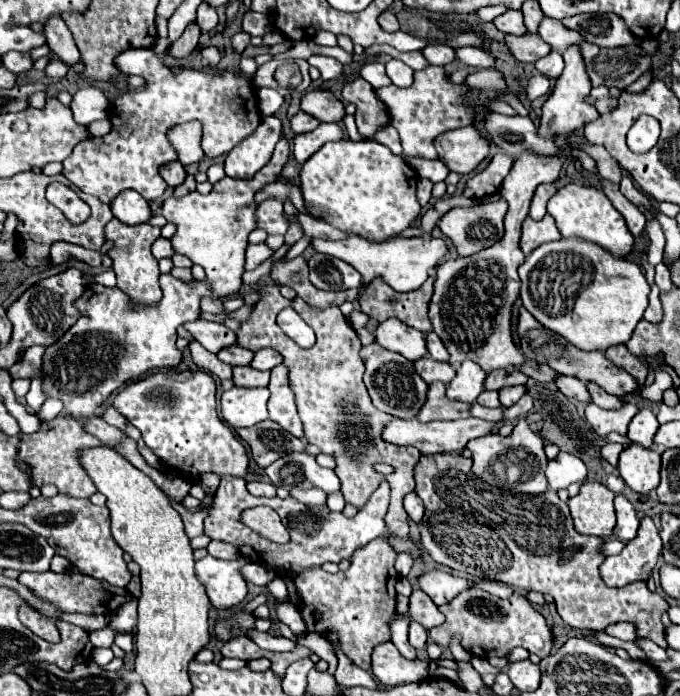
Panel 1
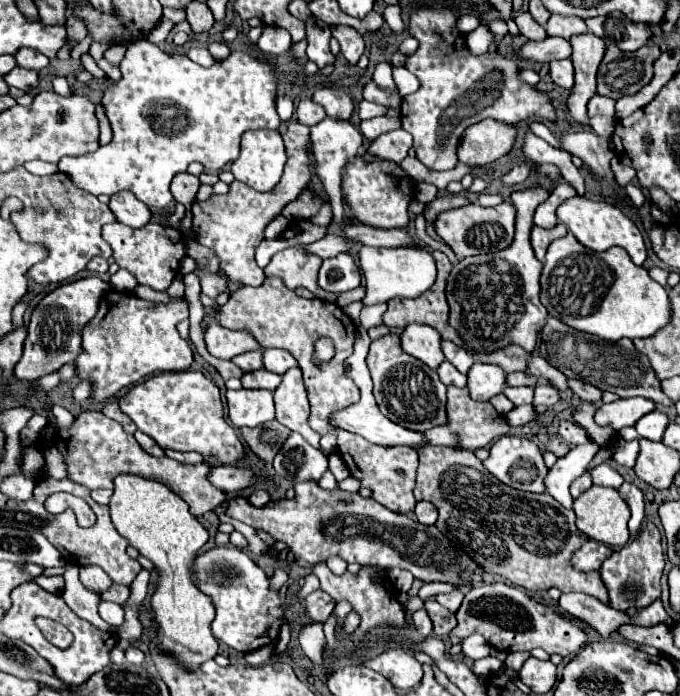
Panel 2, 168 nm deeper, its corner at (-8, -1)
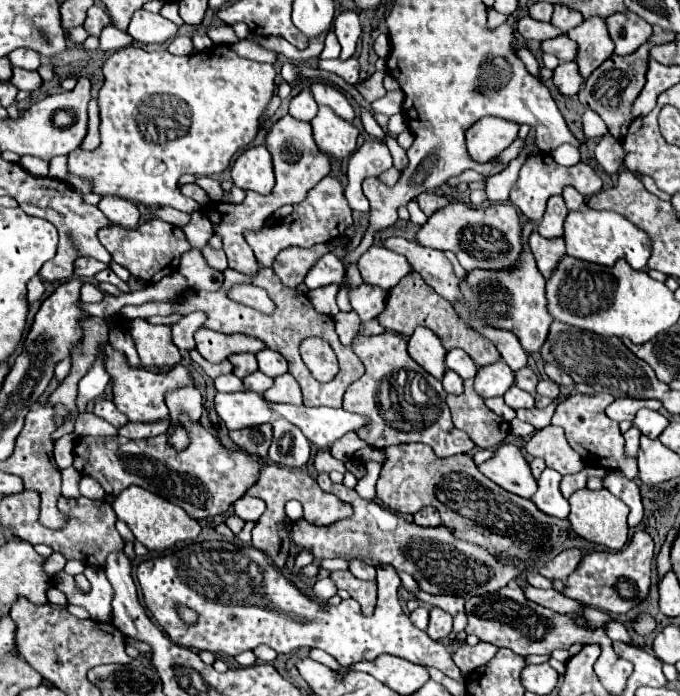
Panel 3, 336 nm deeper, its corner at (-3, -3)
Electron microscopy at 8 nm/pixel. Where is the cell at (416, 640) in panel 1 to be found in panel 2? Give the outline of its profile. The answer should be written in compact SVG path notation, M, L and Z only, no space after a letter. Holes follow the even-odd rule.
M424 607L418 609L418 611L412 615L412 621L414 621L416 631L418 631L422 637L432 635L432 621L430 621L430 617L428 617L428 613L426 613Z

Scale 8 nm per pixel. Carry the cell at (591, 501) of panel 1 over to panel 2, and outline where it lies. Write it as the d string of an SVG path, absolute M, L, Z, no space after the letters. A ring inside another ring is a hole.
M592 485L588 491L584 491L580 497L574 499L574 513L576 513L576 527L584 535L588 535L588 539L606 543L608 547L622 547L628 543L628 539L630 539L630 531L628 531L630 509L628 509L626 501L618 495L616 489Z

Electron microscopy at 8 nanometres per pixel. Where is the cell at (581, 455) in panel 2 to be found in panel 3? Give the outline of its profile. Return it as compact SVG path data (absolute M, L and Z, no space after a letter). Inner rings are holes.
M545 469L537 481L539 489L531 499L543 513L565 519L569 515L569 503L561 495L559 483L561 483L561 473L557 473L555 469Z

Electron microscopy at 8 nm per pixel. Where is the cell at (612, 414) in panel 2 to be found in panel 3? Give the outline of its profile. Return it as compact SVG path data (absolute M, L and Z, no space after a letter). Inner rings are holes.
M623 397L623 399L615 399L605 409L605 413L607 413L609 419L621 423L621 421L633 421L635 413L639 409L643 409L643 407L657 411L661 407L661 401L657 401L657 399L631 399L631 397Z

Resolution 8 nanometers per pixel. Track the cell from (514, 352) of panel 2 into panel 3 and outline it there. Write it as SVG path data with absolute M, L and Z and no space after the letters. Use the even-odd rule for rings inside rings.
M411 271L411 275L407 275L407 279L403 279L403 283L399 283L397 287L393 287L389 291L389 299L387 299L387 307L383 309L383 313L377 317L377 321L387 329L387 331L393 331L393 333L399 333L399 335L405 335L409 337L415 327L423 325L423 327L429 327L443 343L445 349L463 349L473 361L475 365L491 365L491 363L497 363L501 361L501 355L497 351L497 347L481 337L479 333L473 333L469 331L463 321L459 319L459 315L455 313L455 309L451 307L451 303L447 299L443 299L435 289L431 289L419 273Z

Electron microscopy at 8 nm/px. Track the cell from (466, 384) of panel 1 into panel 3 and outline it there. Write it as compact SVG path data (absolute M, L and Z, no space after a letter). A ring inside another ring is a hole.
M503 361L487 367L479 367L473 383L475 393L481 395L483 399L501 397L511 385L513 385L513 373Z

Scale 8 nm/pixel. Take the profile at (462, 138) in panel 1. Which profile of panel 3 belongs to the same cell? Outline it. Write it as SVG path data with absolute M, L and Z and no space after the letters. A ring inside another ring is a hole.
M483 117L467 129L467 151L477 163L487 163L517 139L519 125L499 117Z

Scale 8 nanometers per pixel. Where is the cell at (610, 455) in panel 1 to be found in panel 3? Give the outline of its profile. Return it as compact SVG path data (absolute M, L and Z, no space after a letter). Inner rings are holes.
M631 427L623 437L625 437L625 453L629 457L635 457L637 449L639 449L639 437L641 437L641 433L635 427Z

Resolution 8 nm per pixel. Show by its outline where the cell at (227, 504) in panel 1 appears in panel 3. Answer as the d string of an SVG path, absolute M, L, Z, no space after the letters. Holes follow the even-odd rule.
M327 473L319 475L315 481L323 491L333 491L333 495L343 501L351 501L351 505L355 507L355 513L351 517L325 527L311 525L305 519L291 523L293 543L299 549L309 551L315 559L341 557L347 561L361 559L373 567L393 565L397 571L409 573L419 583L421 591L435 595L483 595L497 591L517 577L517 569L513 565L501 563L493 555L487 555L487 551L483 551L481 547L455 539L443 525L425 529L409 523L399 513L385 509L375 501L361 499L355 489L347 489L343 483L333 483Z

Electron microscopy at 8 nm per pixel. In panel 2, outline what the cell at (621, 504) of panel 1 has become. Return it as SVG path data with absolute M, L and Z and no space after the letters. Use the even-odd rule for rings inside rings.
M622 483L622 487L618 491L620 491L622 499L628 503L630 511L632 511L628 527L630 527L630 533L636 535L636 531L640 529L642 519L644 519L644 495L634 483Z

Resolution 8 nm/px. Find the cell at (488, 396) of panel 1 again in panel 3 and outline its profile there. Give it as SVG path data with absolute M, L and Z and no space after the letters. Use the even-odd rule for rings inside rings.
M493 397L493 399L487 399L485 401L485 405L493 411L493 413L497 413L499 417L503 417L505 421L511 421L513 417L515 417L515 411L503 401L503 397Z

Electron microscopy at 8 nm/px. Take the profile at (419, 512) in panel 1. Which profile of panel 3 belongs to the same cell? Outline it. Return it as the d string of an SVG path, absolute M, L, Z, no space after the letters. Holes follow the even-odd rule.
M423 507L415 513L415 523L421 527L437 527L441 523L441 517L435 511L435 507Z

